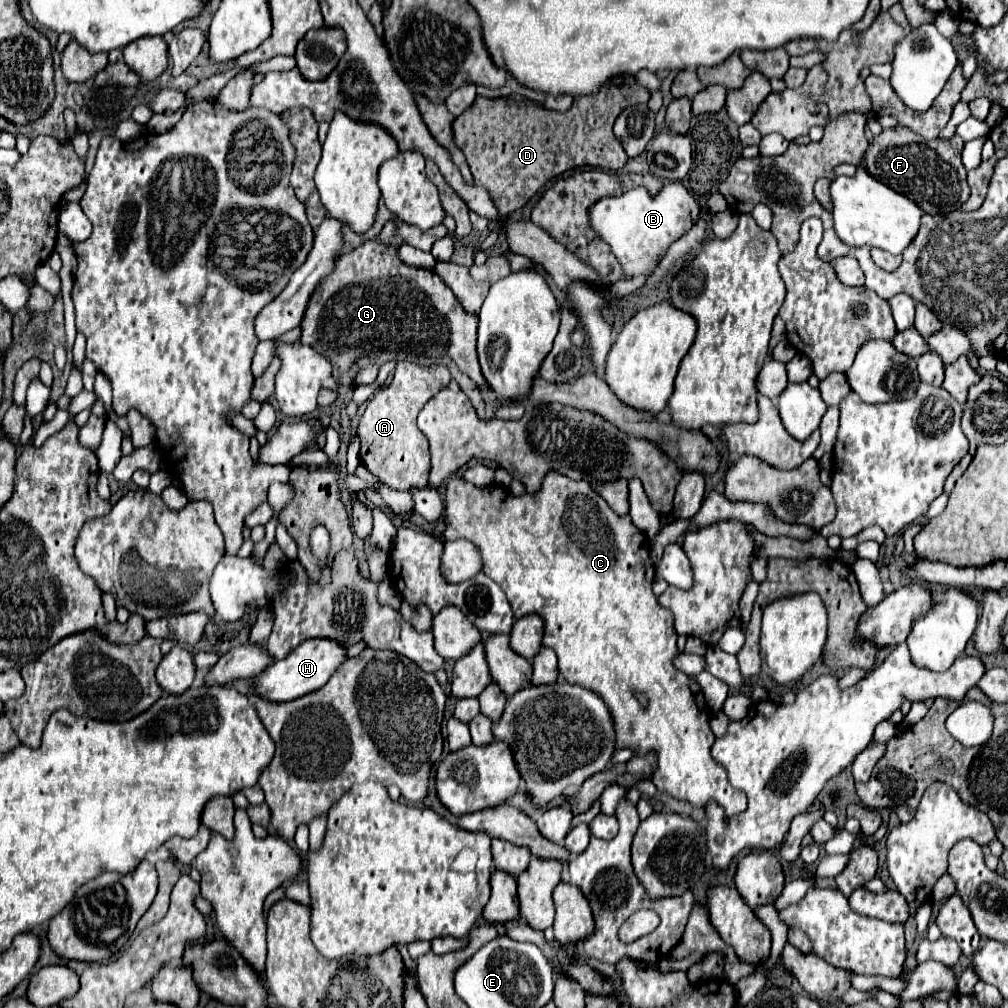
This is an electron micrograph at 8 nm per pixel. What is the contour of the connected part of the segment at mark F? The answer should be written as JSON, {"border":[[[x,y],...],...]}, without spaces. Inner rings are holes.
{"border":[[[894,126],[874,138],[872,146],[866,150],[864,162],[874,178],[914,200],[926,214],[948,214],[952,210],[958,210],[970,196],[960,152],[962,140],[958,136],[952,136],[950,140],[936,138],[928,142],[910,128]]]}

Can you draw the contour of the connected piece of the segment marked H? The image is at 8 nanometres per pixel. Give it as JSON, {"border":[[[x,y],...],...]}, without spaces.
{"border":[[[310,638],[304,644],[300,644],[294,652],[290,652],[286,658],[276,660],[270,668],[266,668],[258,676],[256,692],[262,694],[262,698],[268,698],[272,702],[286,702],[286,700],[300,698],[302,694],[320,690],[346,658],[348,658],[348,648],[338,640]]]}

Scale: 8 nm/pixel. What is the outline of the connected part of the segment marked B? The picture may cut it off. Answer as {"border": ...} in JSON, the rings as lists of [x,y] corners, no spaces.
{"border":[[[664,184],[656,194],[650,194],[646,186],[636,186],[622,196],[606,196],[594,202],[588,210],[590,228],[610,246],[612,254],[618,258],[624,278],[632,280],[636,276],[650,276],[658,262],[666,256],[672,242],[682,238],[698,220],[700,204],[694,196],[680,184]]]}

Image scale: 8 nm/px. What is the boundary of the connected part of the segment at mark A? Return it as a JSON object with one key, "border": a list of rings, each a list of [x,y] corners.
{"border":[[[402,362],[396,366],[396,376],[390,386],[380,390],[376,398],[364,410],[364,418],[358,422],[360,436],[360,462],[386,482],[394,490],[408,490],[412,484],[426,488],[430,474],[430,452],[428,440],[416,426],[416,416],[422,406],[434,398],[450,382],[450,372],[446,366],[416,366]]]}

